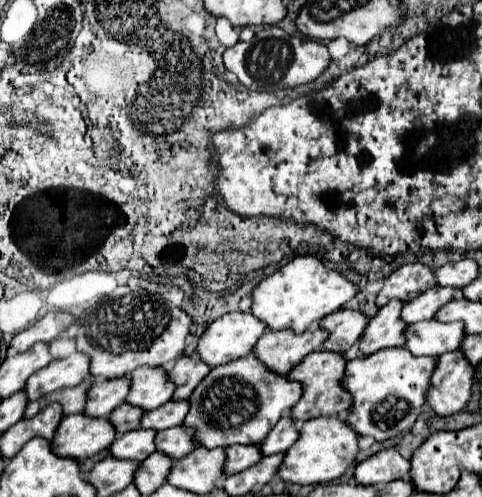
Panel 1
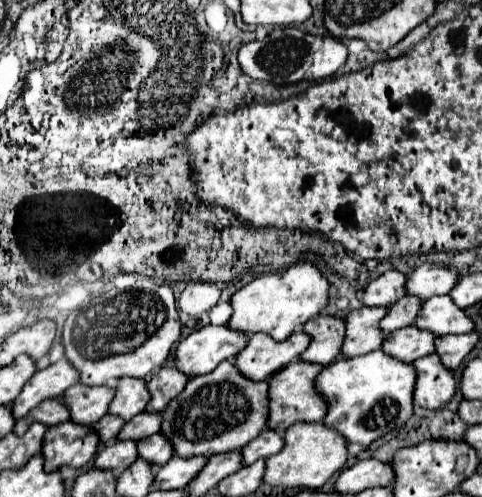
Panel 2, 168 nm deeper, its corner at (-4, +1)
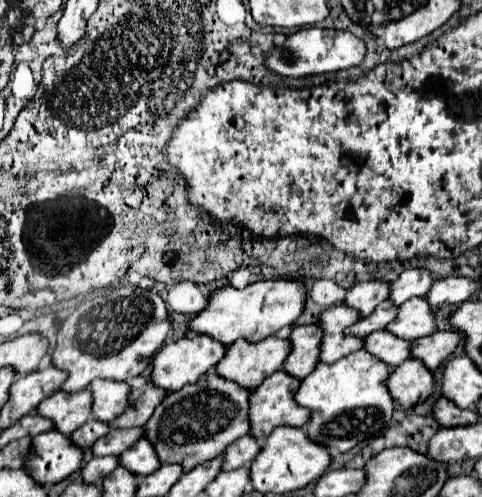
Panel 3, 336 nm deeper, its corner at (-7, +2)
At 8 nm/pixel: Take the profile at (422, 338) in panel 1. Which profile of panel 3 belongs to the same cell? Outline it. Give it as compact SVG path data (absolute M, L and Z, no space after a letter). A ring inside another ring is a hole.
M383 329L365 337L365 351L373 353L381 361L385 361L389 367L399 367L399 363L411 357L411 341L391 335Z

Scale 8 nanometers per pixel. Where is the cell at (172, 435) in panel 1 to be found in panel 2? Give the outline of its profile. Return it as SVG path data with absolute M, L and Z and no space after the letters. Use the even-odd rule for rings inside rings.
M152 434L138 442L138 454L152 466L164 466L174 456L174 450L172 444L166 438L162 438L162 434ZM160 454L164 454L164 458Z

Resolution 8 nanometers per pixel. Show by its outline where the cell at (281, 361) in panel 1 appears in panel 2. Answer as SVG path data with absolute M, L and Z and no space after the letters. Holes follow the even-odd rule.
M296 330L296 334L284 342L276 342L268 338L268 334L254 334L248 336L248 346L240 350L234 362L246 378L268 380L272 374L276 374L276 370L282 370L286 364L298 358L308 344L310 338L302 330Z

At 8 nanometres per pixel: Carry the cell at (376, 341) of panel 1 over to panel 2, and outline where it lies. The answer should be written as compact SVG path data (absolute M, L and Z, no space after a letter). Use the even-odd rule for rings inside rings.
M360 308L352 310L344 318L346 338L342 346L342 356L362 356L380 348L384 334L378 328L378 322L384 318L384 312L384 308Z

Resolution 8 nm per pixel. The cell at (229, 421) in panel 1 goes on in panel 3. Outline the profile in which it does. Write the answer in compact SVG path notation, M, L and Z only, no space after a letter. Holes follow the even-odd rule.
M207 371L195 383L169 393L147 421L147 439L155 445L161 463L179 463L183 471L219 457L227 445L251 431L249 421L251 391L229 381L215 371Z

